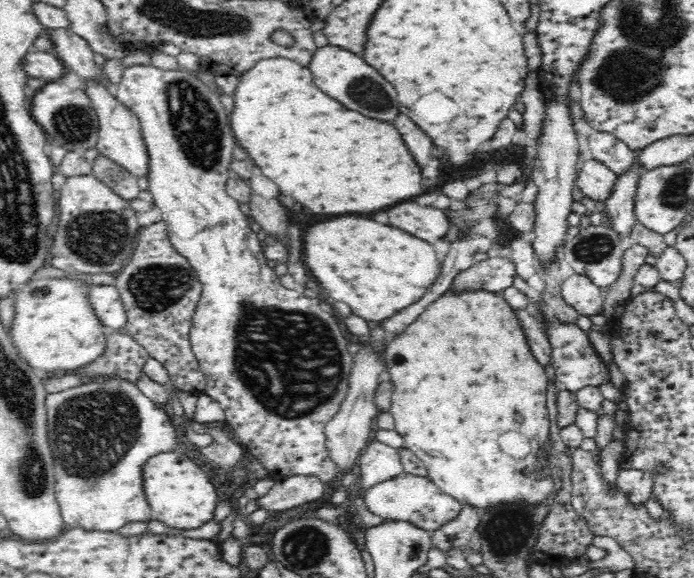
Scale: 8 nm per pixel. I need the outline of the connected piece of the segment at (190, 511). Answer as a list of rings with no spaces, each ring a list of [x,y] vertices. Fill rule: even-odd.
[[[164,452],[145,465],[144,492],[151,508],[150,518],[160,520],[168,528],[196,530],[214,520],[220,498],[210,474],[186,454]]]

